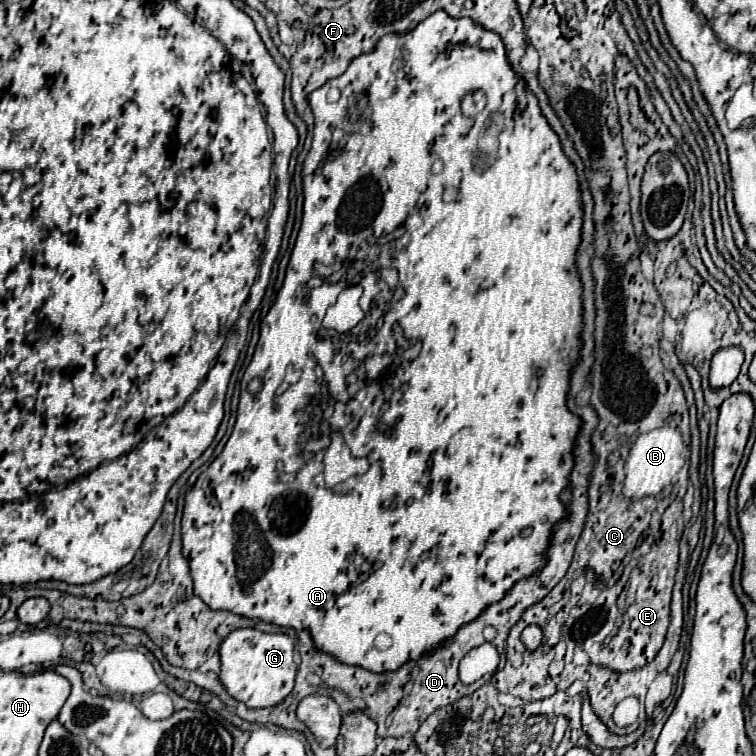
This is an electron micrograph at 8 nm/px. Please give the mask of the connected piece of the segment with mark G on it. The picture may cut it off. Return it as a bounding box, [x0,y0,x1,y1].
[219,629,297,709]

